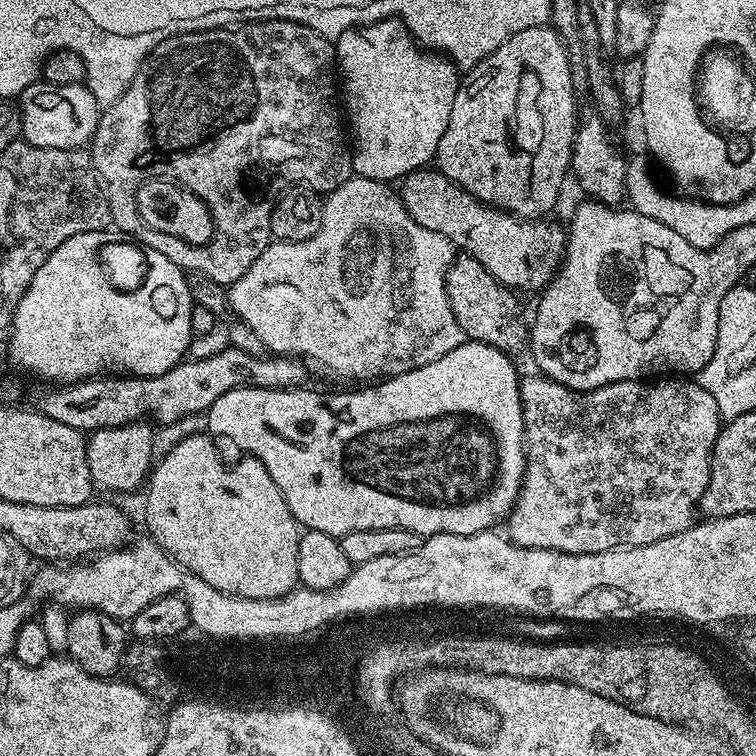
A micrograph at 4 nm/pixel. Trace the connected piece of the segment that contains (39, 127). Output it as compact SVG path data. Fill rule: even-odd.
M37 82L18 97L20 130L27 143L39 148L80 148L87 145L96 132L102 115L101 105L84 84L54 86Z

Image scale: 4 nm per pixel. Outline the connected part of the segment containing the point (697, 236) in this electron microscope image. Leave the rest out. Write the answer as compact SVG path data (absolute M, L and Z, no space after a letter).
M636 156L633 160L631 158L627 161L625 170L627 203L635 211L670 226L670 230L682 234L682 238L686 238L686 242L691 240L712 240L712 236L717 236L719 240L722 239L724 235L720 233L720 216L736 216L736 203L710 204L699 198L685 198L675 191L673 191L674 193L667 192L666 189L660 188L655 174L652 173L653 165L650 163L649 157L644 156Z

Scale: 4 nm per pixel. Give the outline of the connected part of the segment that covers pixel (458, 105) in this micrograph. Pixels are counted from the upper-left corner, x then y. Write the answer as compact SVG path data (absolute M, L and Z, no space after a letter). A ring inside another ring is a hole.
M551 26L542 28L521 28L518 34L509 36L498 50L494 50L482 62L478 62L473 68L467 69L466 75L461 79L460 89L454 98L454 110L450 114L450 122L446 126L446 134L438 142L438 150L434 157L435 167L446 178L454 181L459 188L465 188L467 192L482 201L490 204L502 212L511 212L522 220L539 220L547 217L547 212L556 204L560 196L560 187L564 184L564 175L569 175L572 162L572 144L575 142L578 117L576 118L576 101L578 95L571 86L570 62L565 48L565 43L560 39L556 29Z

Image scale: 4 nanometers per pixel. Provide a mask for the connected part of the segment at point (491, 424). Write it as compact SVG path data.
M465 342L460 344L450 354L446 354L442 358L438 358L438 362L430 362L421 368L415 368L409 372L403 372L400 376L387 377L383 382L377 383L375 386L364 386L361 392L311 392L308 386L298 388L257 388L255 386L245 386L235 388L226 394L222 394L222 398L218 398L206 413L208 417L208 432L213 437L225 436L226 439L232 440L232 444L236 448L241 448L241 453L247 454L251 459L262 462L262 466L266 466L266 470L270 474L270 478L274 478L274 486L278 486L278 490L282 490L282 498L286 498L286 506L290 506L290 510L294 514L296 523L305 529L314 532L325 532L334 537L345 536L354 530L378 530L379 528L405 528L411 532L417 532L421 538L429 536L437 536L439 532L442 534L466 534L473 536L479 532L486 532L497 527L496 523L507 521L508 515L512 513L512 508L516 504L516 499L520 493L520 482L524 478L524 462L526 459L526 445L524 442L524 411L520 405L520 382L518 379L518 371L511 364L509 357L501 352L499 348L493 348L491 344L478 344L475 342Z

